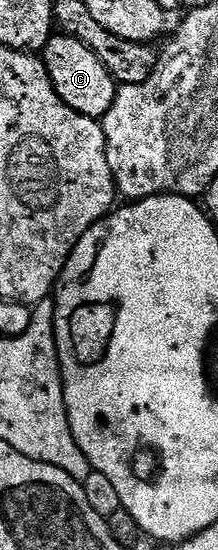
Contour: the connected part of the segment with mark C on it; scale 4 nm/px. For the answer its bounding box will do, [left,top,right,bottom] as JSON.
[42,32,118,120]

